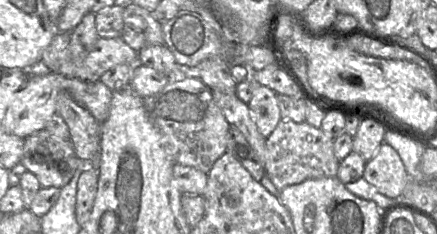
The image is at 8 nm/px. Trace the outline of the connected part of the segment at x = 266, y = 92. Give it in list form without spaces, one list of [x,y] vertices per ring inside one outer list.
[[[261,85],[255,90],[248,106],[260,133],[268,138],[283,119],[277,93]]]

